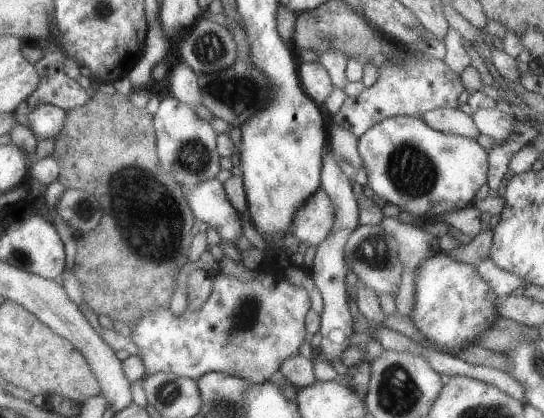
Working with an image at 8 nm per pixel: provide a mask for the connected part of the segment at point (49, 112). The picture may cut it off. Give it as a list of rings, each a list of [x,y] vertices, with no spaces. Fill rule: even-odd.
[[[51,104],[40,105],[27,115],[28,124],[38,141],[58,136],[66,122],[66,111]]]

